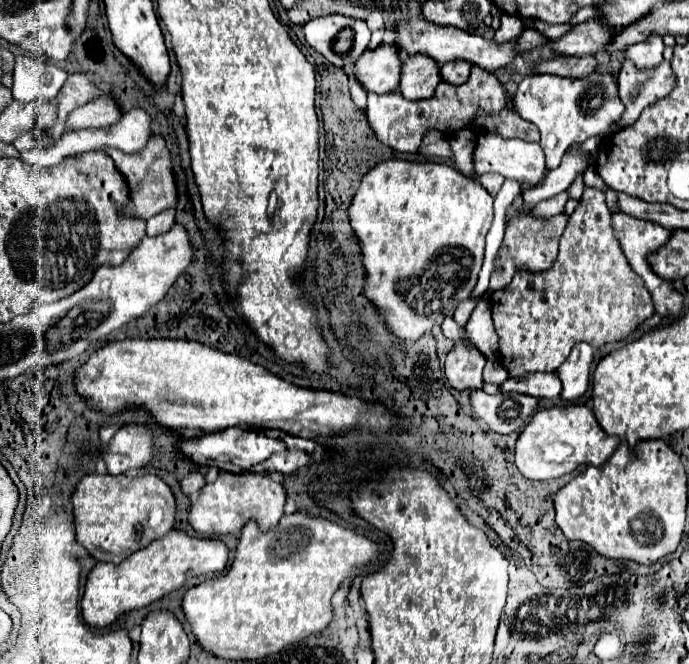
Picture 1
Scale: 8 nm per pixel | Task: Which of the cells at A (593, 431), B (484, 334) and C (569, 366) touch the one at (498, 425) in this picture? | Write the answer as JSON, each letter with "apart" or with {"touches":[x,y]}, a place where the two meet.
{"A":{"touches":[530,419]},"B":"apart","C":"apart"}

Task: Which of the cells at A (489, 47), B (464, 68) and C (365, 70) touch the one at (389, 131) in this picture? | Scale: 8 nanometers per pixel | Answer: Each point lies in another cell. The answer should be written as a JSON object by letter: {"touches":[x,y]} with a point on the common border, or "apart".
{"A":{"touches":[483,68]},"B":{"touches":[461,83]},"C":{"touches":[382,93]}}

